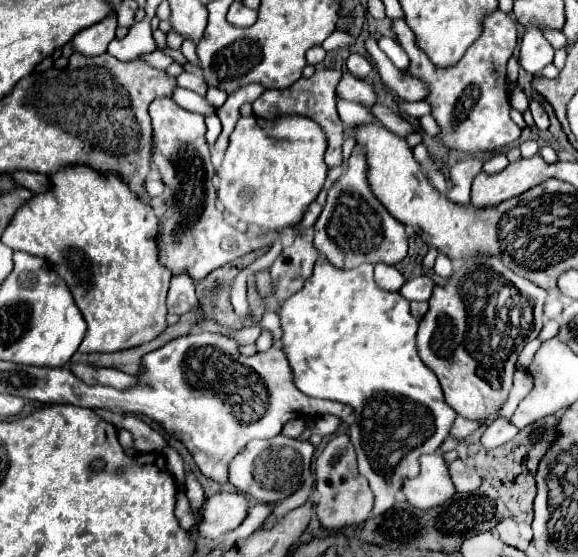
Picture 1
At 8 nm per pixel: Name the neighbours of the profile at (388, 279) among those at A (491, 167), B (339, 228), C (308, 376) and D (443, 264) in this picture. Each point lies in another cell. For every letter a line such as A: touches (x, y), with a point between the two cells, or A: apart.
A: apart
B: touches (384, 263)
C: touches (378, 285)
D: apart

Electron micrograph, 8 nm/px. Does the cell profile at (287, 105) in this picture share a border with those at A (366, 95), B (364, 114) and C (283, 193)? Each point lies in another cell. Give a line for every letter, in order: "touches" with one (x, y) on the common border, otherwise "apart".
A: touches (337, 84)
B: touches (338, 113)
C: touches (305, 117)

